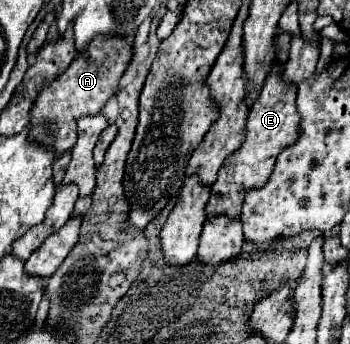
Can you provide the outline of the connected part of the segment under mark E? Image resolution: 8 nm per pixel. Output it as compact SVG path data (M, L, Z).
M276 75L276 79L266 79L258 101L250 107L246 123L246 139L242 147L234 151L230 157L226 157L222 169L218 171L218 179L210 189L212 193L206 205L206 219L214 219L218 215L236 219L240 215L246 193L250 189L258 189L270 179L276 157L288 143L294 143L298 135L298 123L300 115L296 111L296 87L280 83L280 75Z

